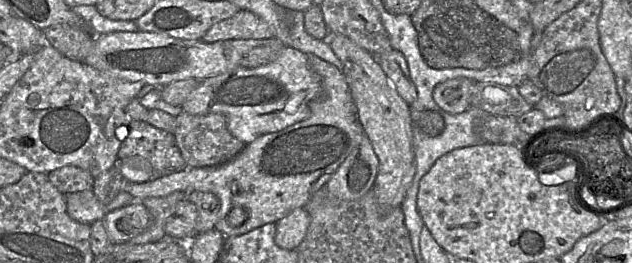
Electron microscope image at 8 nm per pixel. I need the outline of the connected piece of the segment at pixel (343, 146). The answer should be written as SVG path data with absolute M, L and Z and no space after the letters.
M313 54L308 55L308 63L321 81L321 92L310 103L311 114L308 118L279 132L258 137L245 145L232 160L218 166L186 168L154 181L134 183L126 180L114 164L94 178L94 194L106 205L123 191L140 201L165 197L174 192L213 193L220 201L215 229L225 238L277 223L296 208L305 208L311 197L325 185L356 147L363 133L343 72Z

